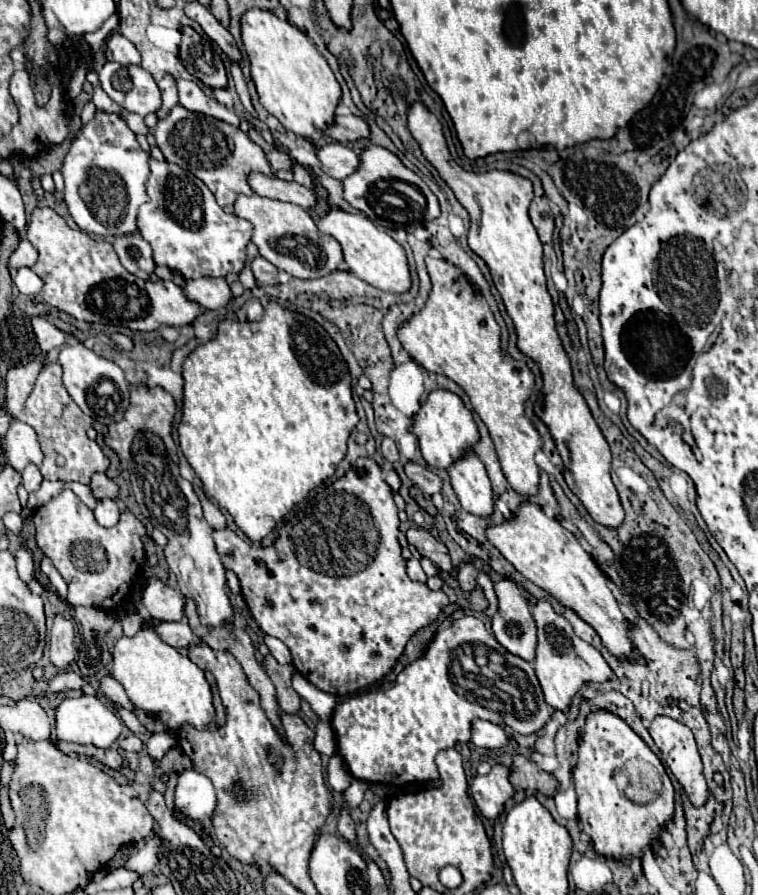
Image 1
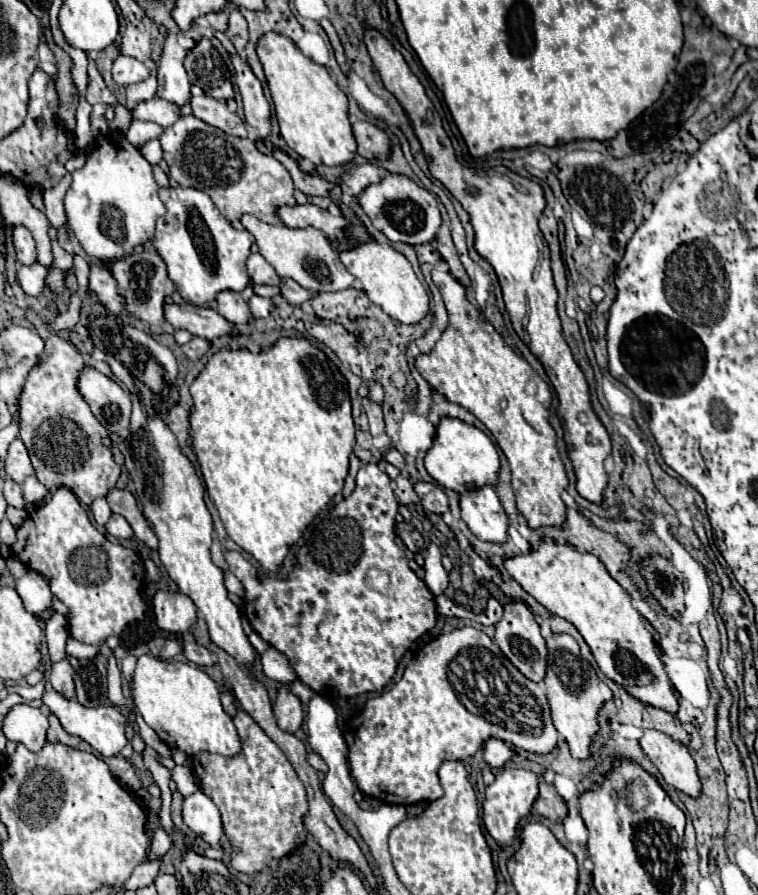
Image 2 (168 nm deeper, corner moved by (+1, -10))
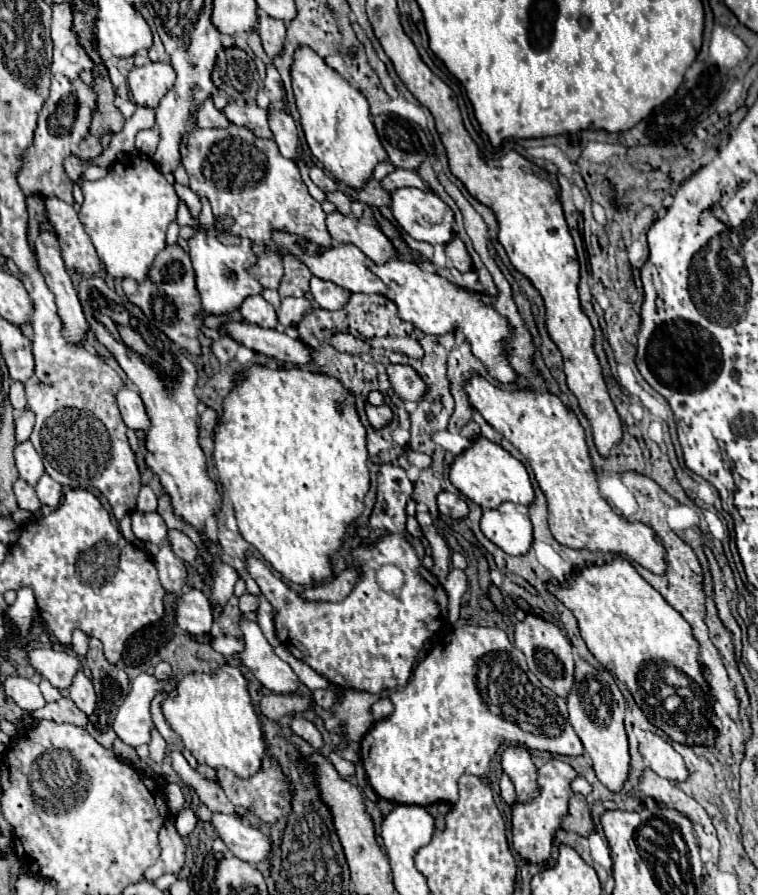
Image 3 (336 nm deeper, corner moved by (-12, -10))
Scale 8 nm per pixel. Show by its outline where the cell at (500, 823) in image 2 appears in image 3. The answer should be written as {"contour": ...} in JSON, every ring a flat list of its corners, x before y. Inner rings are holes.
{"contour":[[550,760,538,770,538,784,542,794,534,802,516,802,512,808,512,846,514,850,532,864,546,866,552,854,552,842,556,830,562,828,562,818,568,814,568,800,572,796,570,782,576,778,576,770,562,760]]}

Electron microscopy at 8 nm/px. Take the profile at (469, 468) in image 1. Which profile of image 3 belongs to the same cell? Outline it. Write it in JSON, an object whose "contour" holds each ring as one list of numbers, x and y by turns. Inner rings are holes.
{"contour":[[504,502,494,510,484,510,480,528,484,536,510,556,522,556,532,546,532,522,528,510]]}

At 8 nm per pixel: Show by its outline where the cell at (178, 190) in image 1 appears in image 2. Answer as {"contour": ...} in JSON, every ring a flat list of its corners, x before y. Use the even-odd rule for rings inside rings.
{"contour":[[159,188,159,198,163,200,167,212,163,218,157,220,157,228,155,228,155,238,153,238,153,246,159,252,159,256,165,260,167,264,167,274,169,278,175,282,177,292,191,304,203,306,215,300,217,292,221,290,235,290,241,292,247,284,249,284,249,276,245,270,245,262,251,254,251,244,255,242,253,234,249,230,235,230,225,218,223,214,217,210,215,202,201,190,195,188]]}

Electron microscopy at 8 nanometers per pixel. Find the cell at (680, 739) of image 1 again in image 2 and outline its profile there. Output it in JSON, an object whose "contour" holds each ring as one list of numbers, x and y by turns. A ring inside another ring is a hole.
{"contour":[[645,730,639,744,651,762,659,768,667,784,675,786,679,792,691,798,699,798,701,780,697,774,697,764,685,744,659,730]]}

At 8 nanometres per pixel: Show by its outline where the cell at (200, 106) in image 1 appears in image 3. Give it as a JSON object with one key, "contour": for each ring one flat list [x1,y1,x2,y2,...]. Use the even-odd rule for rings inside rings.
{"contour":[[230,102,224,108,224,114,230,118,232,124,252,130,260,138,272,138,272,130,268,126,268,110,260,106,238,106,236,102]]}

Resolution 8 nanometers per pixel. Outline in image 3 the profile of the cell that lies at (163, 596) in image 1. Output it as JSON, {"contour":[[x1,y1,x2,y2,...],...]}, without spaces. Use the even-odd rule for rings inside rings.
{"contour":[[192,588,190,592,182,594,176,606,178,624,192,636,208,634,212,628,212,602,202,592]]}

